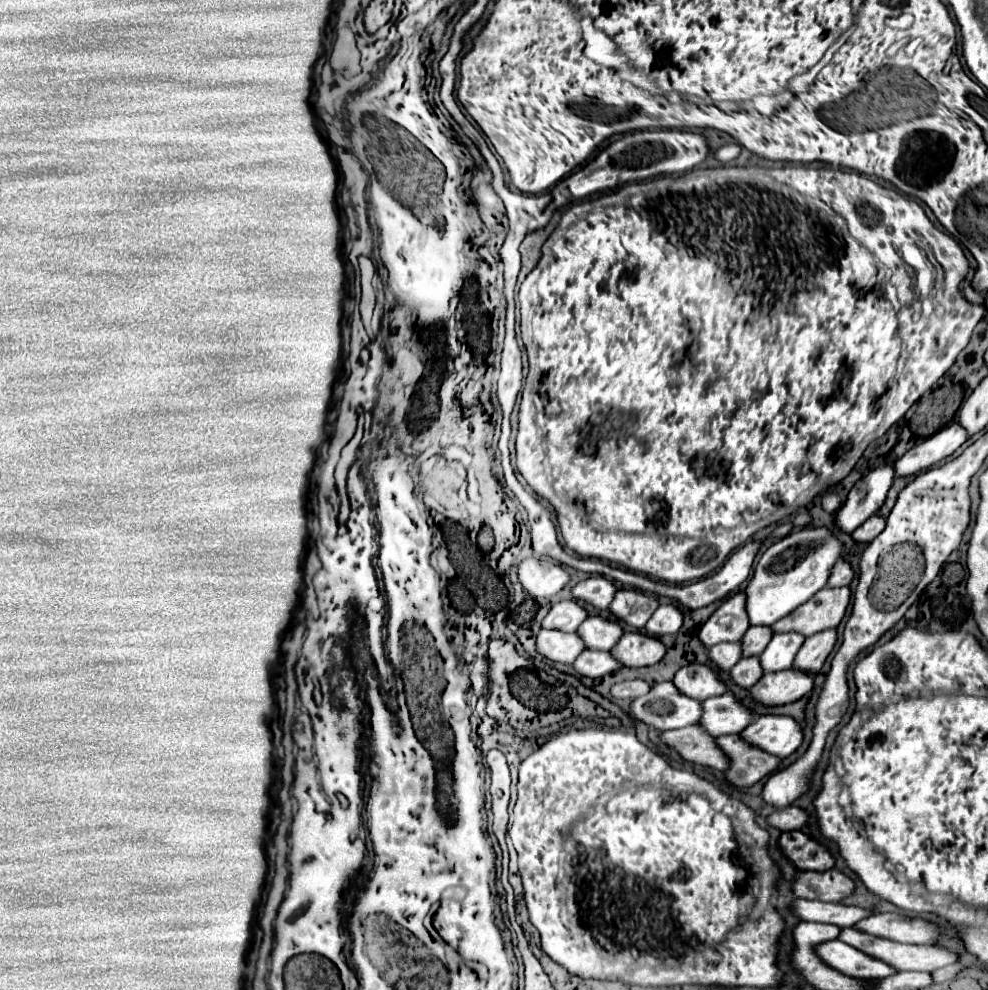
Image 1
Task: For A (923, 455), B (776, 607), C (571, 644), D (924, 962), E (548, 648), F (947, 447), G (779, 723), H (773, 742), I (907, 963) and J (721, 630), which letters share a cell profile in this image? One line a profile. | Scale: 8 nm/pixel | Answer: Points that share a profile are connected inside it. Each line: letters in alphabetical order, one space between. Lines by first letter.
A F
B
C E
D I
G H
J

